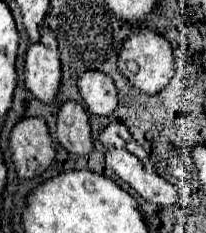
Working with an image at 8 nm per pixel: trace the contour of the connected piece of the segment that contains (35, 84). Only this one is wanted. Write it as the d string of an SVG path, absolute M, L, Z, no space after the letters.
M43 26L41 42L31 44L25 62L25 84L37 100L53 104L61 82L61 62L55 34Z

